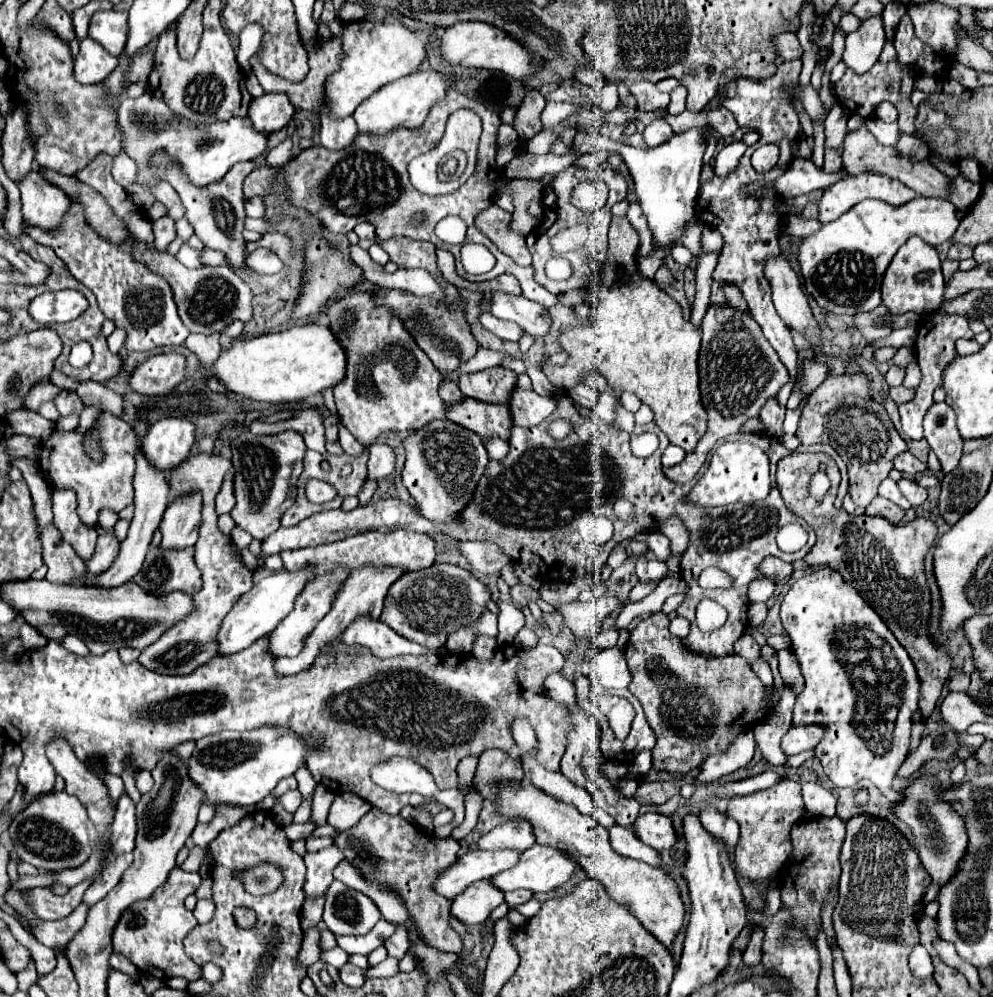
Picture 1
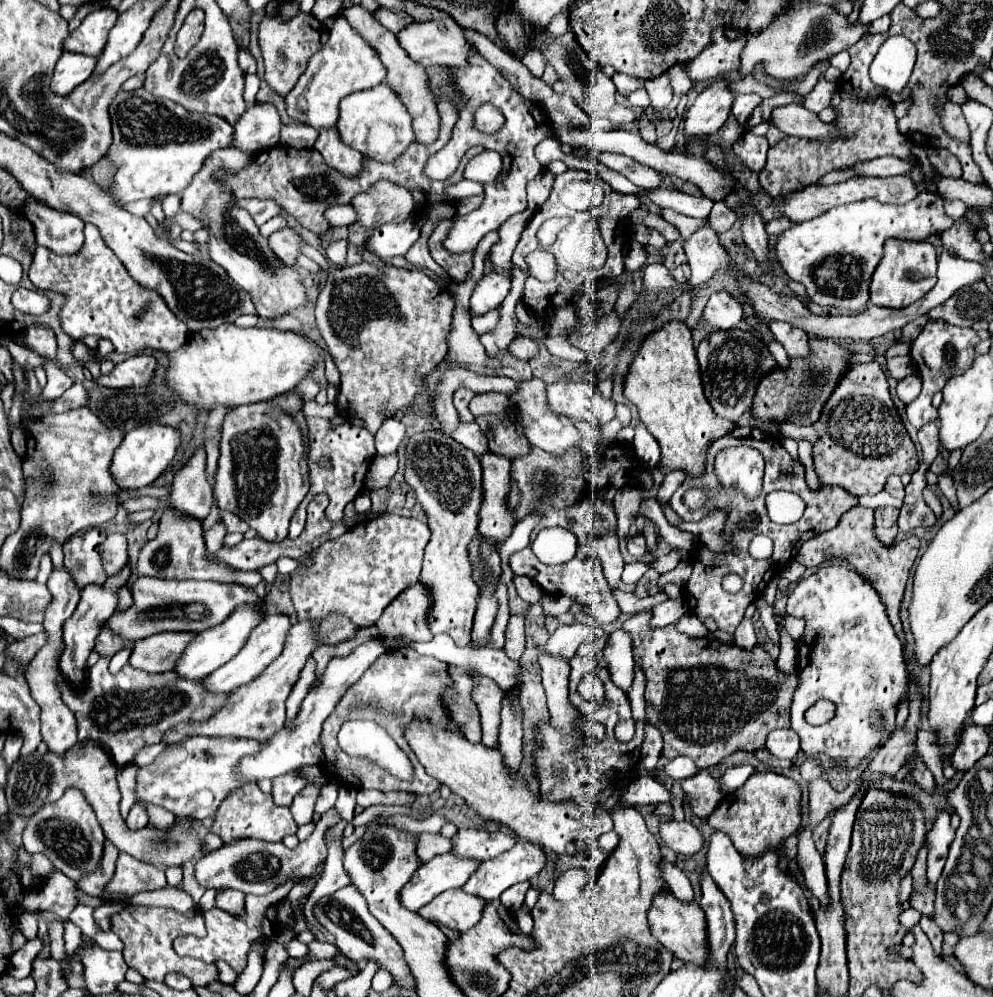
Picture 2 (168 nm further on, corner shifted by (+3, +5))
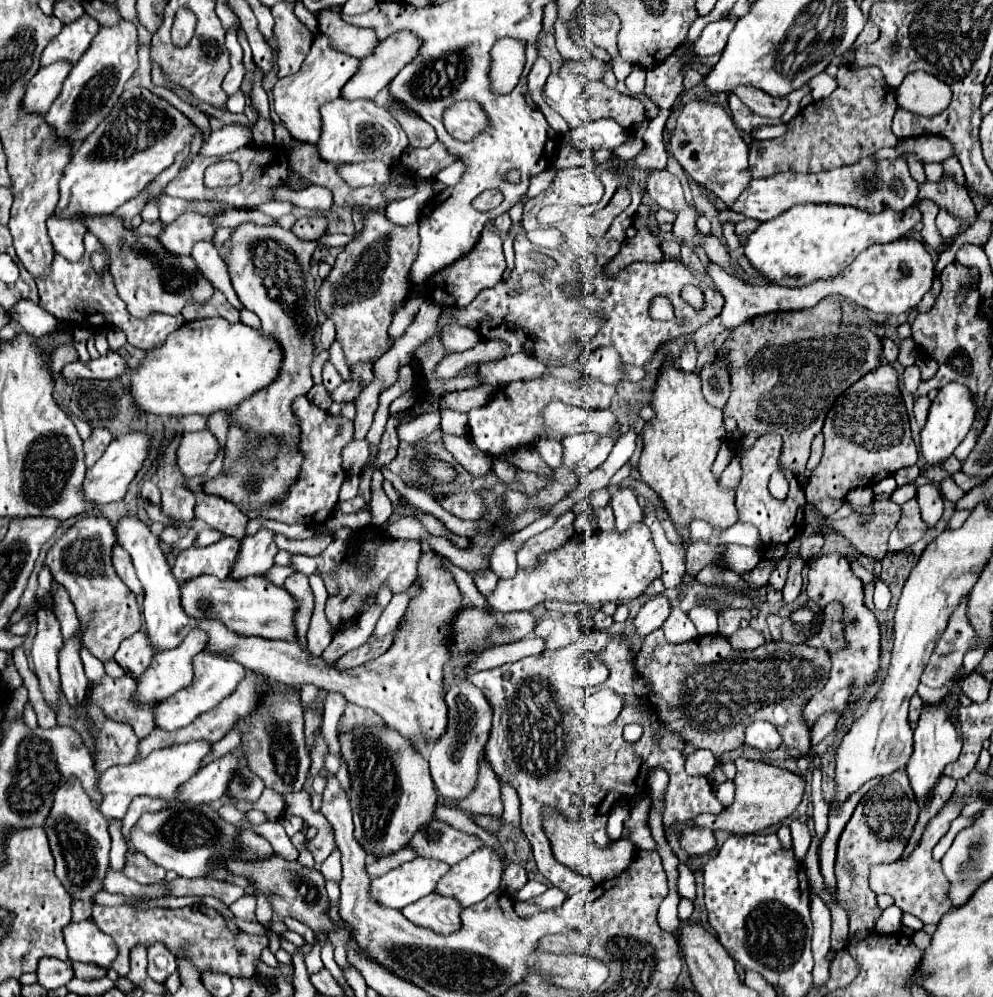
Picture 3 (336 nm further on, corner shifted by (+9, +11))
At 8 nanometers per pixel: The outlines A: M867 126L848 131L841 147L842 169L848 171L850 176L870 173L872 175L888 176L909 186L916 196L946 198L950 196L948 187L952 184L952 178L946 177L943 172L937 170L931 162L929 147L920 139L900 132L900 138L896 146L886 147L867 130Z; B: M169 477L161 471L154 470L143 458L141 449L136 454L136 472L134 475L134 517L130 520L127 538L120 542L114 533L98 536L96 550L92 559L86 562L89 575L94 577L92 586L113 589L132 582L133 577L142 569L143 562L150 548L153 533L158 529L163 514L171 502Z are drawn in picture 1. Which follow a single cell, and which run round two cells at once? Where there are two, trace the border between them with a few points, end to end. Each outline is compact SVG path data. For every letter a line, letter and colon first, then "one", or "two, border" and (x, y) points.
A: two, border (895, 146), (904, 154), (918, 159), (930, 157)
B: two, border (120, 542), (118, 553), (109, 568), (94, 577)

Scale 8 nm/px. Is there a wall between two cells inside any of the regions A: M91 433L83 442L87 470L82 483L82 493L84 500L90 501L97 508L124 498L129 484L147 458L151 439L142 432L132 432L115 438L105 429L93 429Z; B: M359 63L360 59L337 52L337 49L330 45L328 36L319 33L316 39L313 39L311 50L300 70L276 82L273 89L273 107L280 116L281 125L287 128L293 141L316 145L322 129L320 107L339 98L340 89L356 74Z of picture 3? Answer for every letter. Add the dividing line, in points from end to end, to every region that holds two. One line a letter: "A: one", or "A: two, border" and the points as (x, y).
A: two, border (113, 437), (99, 457), (87, 468)
B: one

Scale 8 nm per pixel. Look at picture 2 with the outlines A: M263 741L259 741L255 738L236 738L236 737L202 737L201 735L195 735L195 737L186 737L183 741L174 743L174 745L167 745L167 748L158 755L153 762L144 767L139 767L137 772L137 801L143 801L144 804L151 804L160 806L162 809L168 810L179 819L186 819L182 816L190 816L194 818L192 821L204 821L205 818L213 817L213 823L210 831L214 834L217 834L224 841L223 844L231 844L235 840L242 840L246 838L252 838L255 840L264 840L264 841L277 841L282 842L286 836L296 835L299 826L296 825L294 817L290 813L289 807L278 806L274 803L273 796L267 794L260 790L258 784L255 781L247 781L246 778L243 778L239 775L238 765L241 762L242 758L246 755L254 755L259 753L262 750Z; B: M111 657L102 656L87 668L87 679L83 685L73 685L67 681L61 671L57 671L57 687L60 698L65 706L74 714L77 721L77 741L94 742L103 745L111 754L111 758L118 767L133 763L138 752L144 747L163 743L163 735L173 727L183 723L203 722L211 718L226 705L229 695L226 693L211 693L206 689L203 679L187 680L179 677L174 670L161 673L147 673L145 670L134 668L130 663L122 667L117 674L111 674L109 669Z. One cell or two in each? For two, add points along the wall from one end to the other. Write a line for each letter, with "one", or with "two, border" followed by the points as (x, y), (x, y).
A: two, border (251, 783), (235, 789), (217, 808), (214, 817)
B: one

